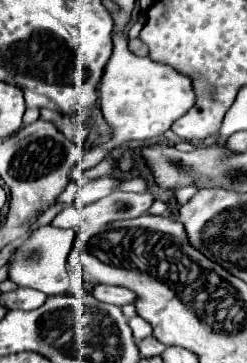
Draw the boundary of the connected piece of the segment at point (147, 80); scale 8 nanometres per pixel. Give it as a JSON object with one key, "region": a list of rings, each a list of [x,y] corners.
{"region":[[[117,34],[113,40],[113,56],[99,82],[99,106],[105,122],[113,130],[113,138],[101,146],[103,150],[89,150],[81,160],[103,160],[111,150],[127,142],[161,138],[177,118],[185,116],[185,112],[195,106],[195,88],[193,80],[173,66],[153,62],[151,58],[139,58],[129,52],[127,36]]]}

